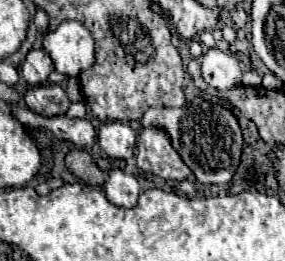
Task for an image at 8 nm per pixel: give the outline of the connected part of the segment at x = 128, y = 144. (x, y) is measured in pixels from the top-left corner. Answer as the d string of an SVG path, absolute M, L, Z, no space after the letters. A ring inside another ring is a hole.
M109 122L103 124L97 130L99 146L111 156L111 158L133 158L133 150L137 144L137 132L129 124L121 122Z

